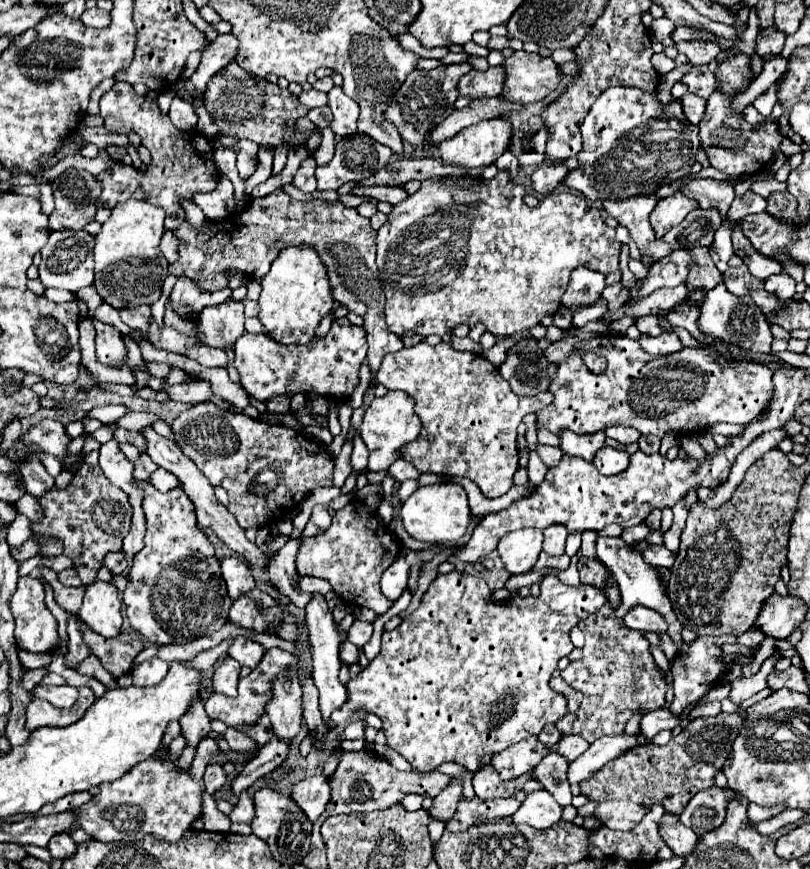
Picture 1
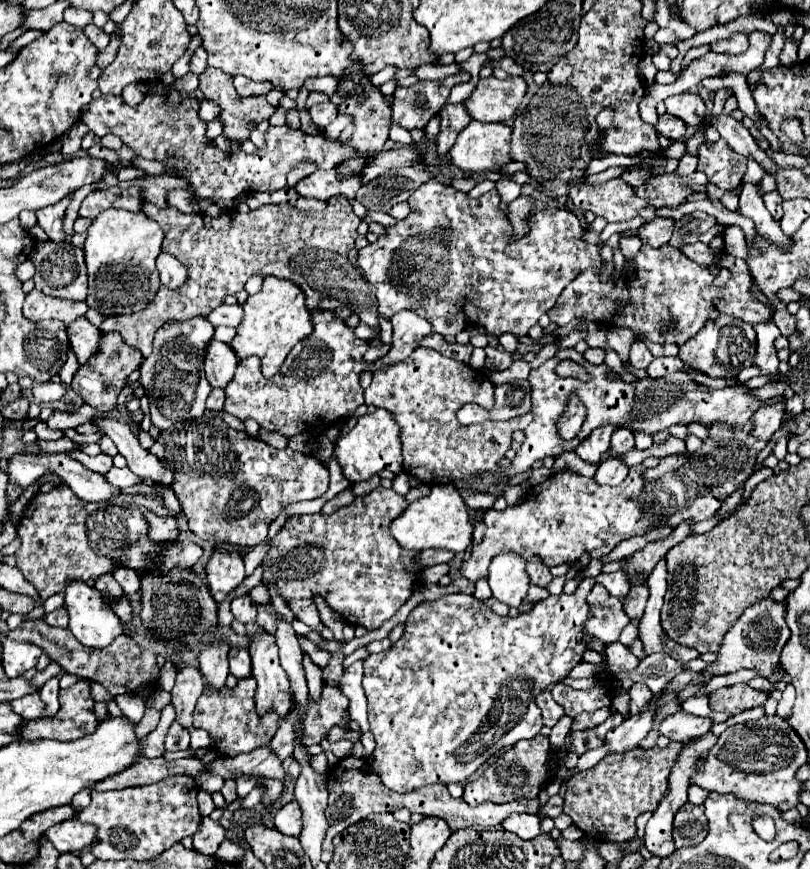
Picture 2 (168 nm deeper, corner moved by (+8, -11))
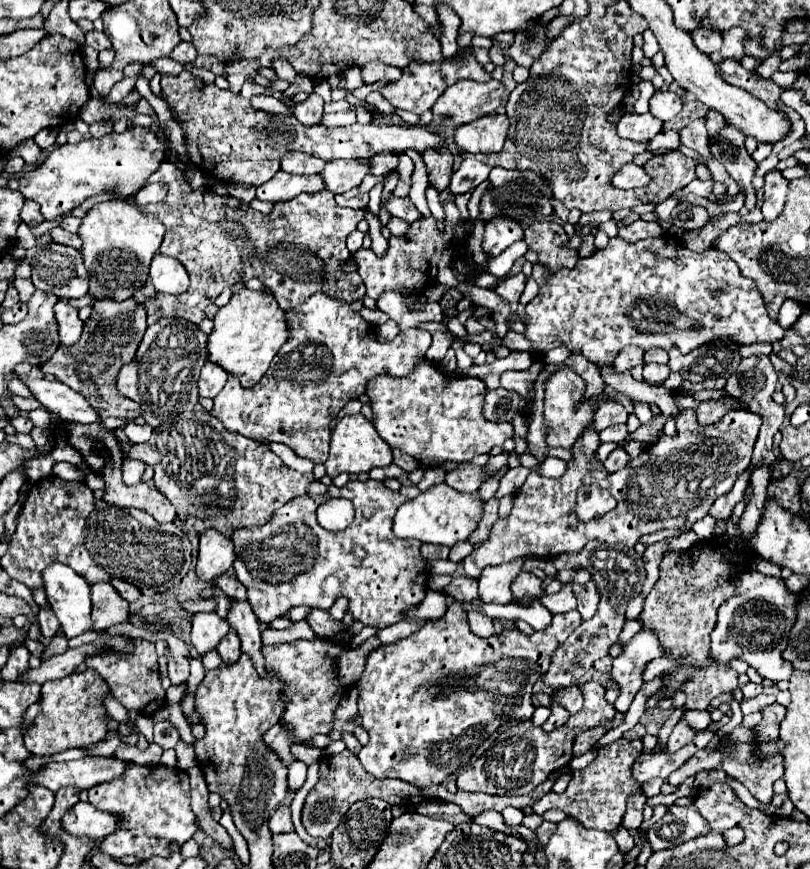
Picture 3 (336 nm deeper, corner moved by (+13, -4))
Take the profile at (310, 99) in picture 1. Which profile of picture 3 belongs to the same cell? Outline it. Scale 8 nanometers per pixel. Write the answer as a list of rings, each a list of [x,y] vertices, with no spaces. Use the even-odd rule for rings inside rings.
[[[276,59],[274,63],[272,63],[272,69],[278,73],[278,77],[280,79],[284,79],[284,81],[288,81],[290,85],[294,85],[294,81],[296,81],[296,71],[290,67],[290,63],[288,61],[284,61],[284,59]]]

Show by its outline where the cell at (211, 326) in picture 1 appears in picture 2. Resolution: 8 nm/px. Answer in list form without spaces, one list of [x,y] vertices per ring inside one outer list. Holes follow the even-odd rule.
[[[213,340],[211,346],[207,348],[207,358],[205,358],[205,378],[209,380],[211,388],[225,388],[235,374],[237,360],[235,354],[231,354],[229,344]]]

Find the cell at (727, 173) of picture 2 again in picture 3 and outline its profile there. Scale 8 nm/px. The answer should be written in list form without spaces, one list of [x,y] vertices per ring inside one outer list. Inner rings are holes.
[[[708,111],[708,121],[706,121],[706,127],[708,127],[708,139],[710,139],[710,145],[714,145],[716,141],[716,135],[718,131],[722,131],[722,127],[726,125],[726,119],[722,119],[722,115],[718,115],[716,111]]]

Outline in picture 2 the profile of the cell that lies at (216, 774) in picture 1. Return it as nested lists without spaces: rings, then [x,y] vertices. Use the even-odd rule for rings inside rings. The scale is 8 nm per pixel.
[[[201,790],[199,796],[197,796],[197,800],[199,800],[199,812],[201,812],[201,816],[209,816],[215,810],[215,804],[211,800],[211,794],[207,794],[207,792]]]

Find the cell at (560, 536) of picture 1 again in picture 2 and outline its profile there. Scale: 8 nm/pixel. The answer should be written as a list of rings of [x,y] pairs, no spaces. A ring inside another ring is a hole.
[[[531,558],[531,562],[527,562],[527,574],[529,574],[529,582],[541,588],[547,588],[547,584],[553,580],[549,568],[543,566],[539,558]]]

